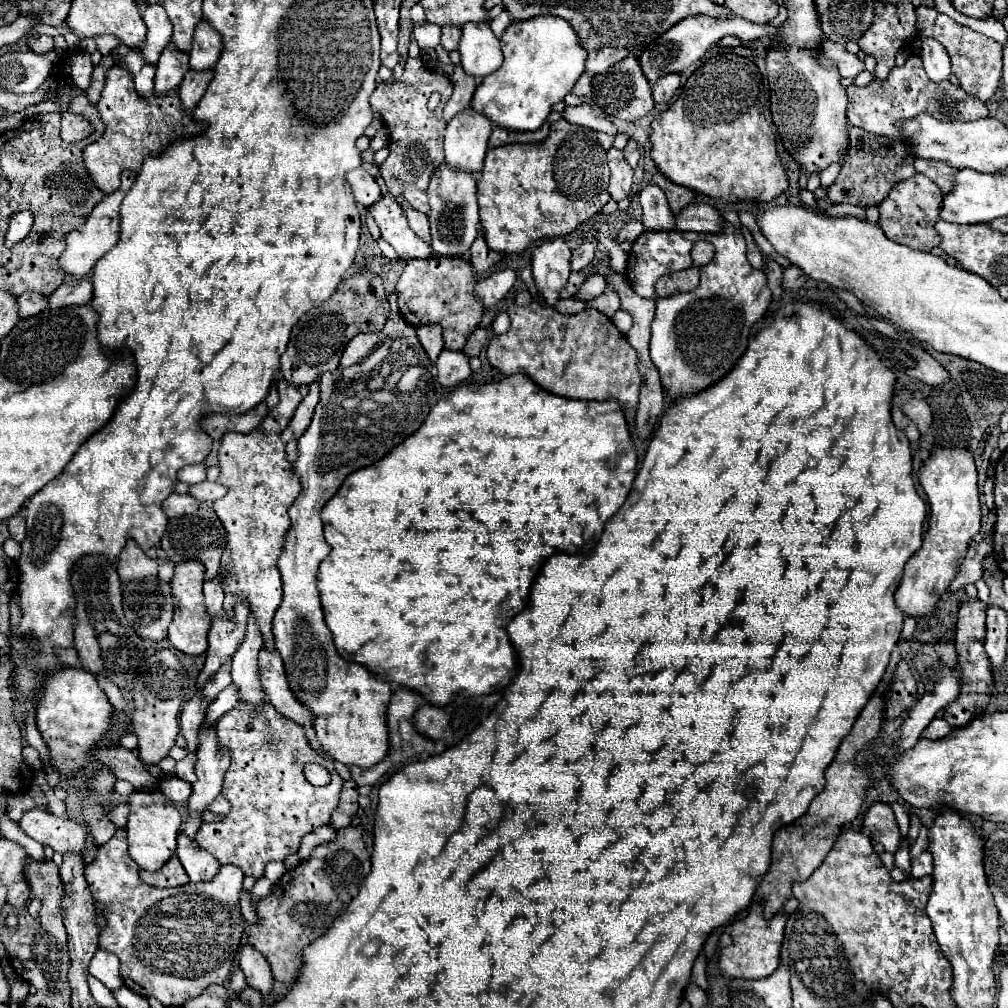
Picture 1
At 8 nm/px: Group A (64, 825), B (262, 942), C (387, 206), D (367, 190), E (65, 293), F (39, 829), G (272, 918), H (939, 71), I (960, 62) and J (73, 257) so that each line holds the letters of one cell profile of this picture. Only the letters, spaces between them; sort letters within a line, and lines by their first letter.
A F
B G
C
D
E
H
I
J

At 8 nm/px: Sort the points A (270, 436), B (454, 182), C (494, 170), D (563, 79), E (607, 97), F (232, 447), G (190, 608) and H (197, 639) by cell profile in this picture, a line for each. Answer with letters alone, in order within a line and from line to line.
A F
B
C
D
E
G H

